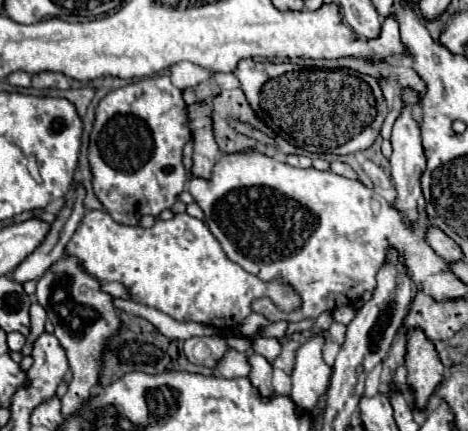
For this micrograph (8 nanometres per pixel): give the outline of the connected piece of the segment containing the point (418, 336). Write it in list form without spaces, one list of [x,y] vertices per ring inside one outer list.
[[[410,328],[406,332],[406,358],[404,366],[408,370],[408,390],[412,394],[412,404],[416,412],[428,406],[434,390],[444,380],[444,364],[438,358],[436,346],[426,338],[424,330]]]

